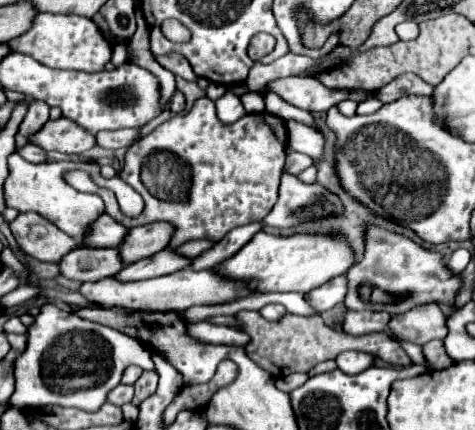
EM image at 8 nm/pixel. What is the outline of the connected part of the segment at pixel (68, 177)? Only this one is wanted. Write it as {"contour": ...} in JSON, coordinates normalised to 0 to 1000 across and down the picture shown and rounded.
{"contour":[[[168,395],[141,400],[135,407],[135,416],[147,428],[147,433],[171,447],[189,449],[189,430],[200,430],[185,402]]]}

